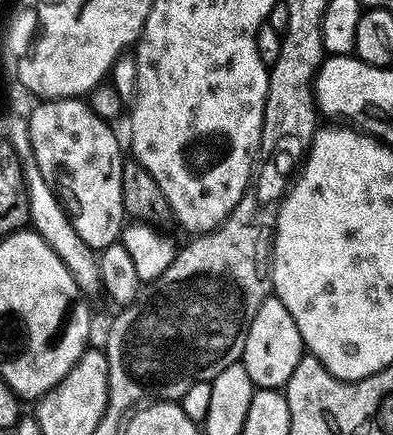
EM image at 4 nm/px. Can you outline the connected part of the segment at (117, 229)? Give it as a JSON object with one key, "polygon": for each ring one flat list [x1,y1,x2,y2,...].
{"polygon":[[67,97,57,101,41,100,27,114,32,157,38,163,44,178,56,191,64,210,68,212,70,223,78,235,82,235,82,243,101,251,111,244,119,242,126,224,126,214,122,199,122,173,126,153,120,150,120,141,109,122,103,121,88,106,87,100]]}

